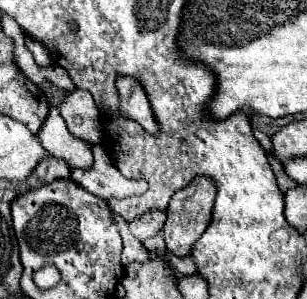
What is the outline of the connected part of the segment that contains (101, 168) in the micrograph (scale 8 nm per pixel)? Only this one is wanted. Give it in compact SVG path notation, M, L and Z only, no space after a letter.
M94 145L94 165L90 169L72 169L72 181L82 185L86 191L100 199L124 199L142 195L148 189L144 179L128 179L124 177L108 159L108 153L102 145Z

